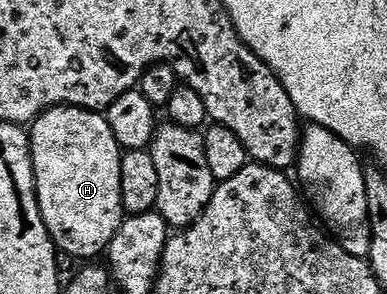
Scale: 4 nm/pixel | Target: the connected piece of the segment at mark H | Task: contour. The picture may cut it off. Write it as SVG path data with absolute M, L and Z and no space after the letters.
M70 106L51 108L30 125L29 139L37 202L56 249L83 260L79 262L102 257L125 219L121 202L123 152L106 115Z

